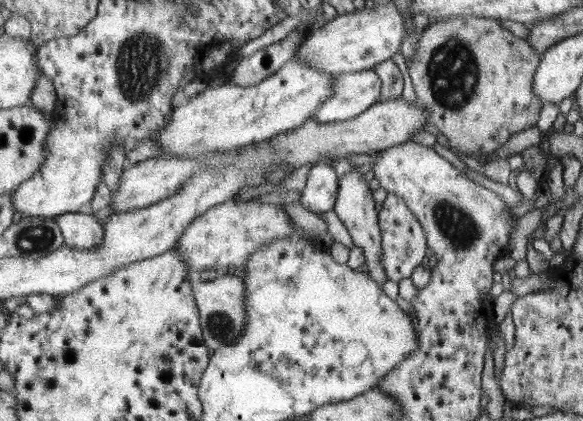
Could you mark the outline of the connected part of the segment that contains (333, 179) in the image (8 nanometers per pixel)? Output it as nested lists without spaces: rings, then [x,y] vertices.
[[[319,162],[308,172],[307,184],[301,190],[303,209],[310,213],[325,213],[334,210],[338,198],[339,180],[332,166]]]

